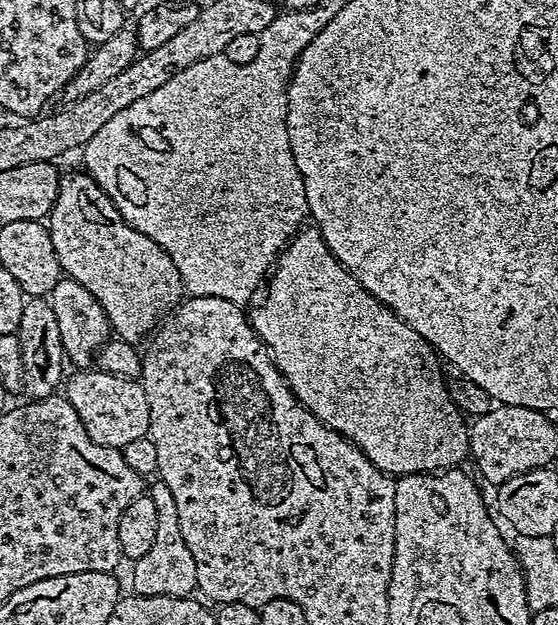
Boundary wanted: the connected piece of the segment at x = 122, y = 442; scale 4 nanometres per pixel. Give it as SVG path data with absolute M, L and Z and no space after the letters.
M77 370L63 388L65 399L75 406L75 414L79 414L79 422L83 422L83 430L99 446L108 448L125 448L127 442L135 442L135 438L149 435L149 399L143 386L137 380L119 378L115 374L107 374L96 370Z

